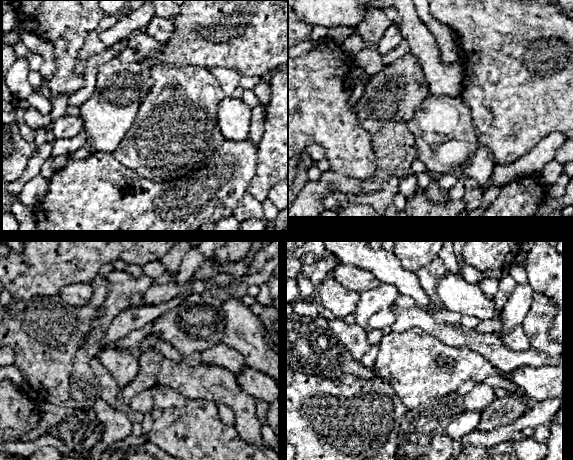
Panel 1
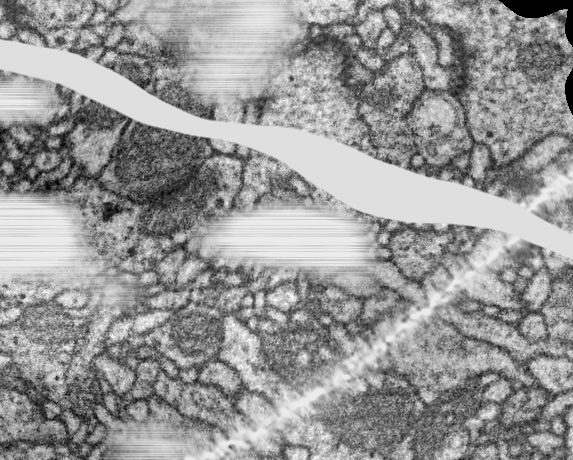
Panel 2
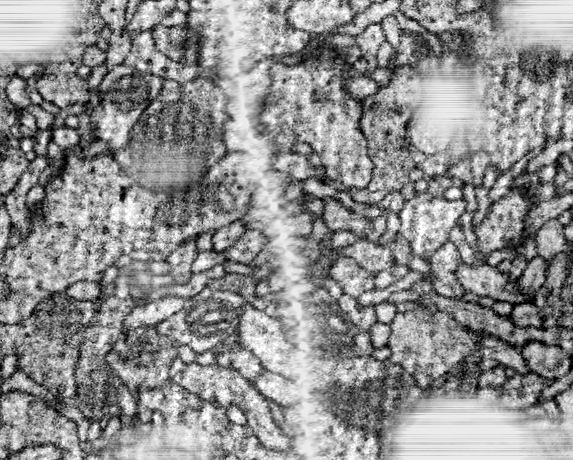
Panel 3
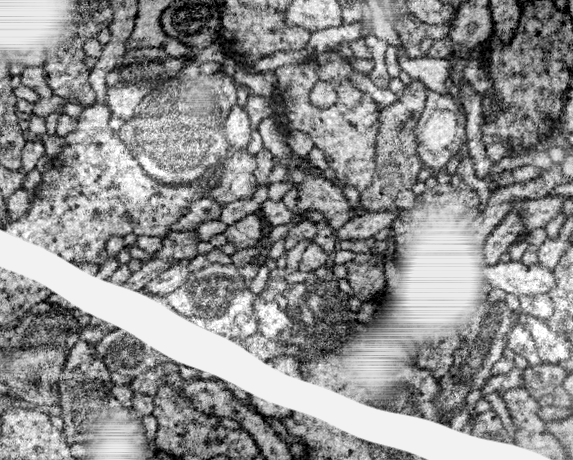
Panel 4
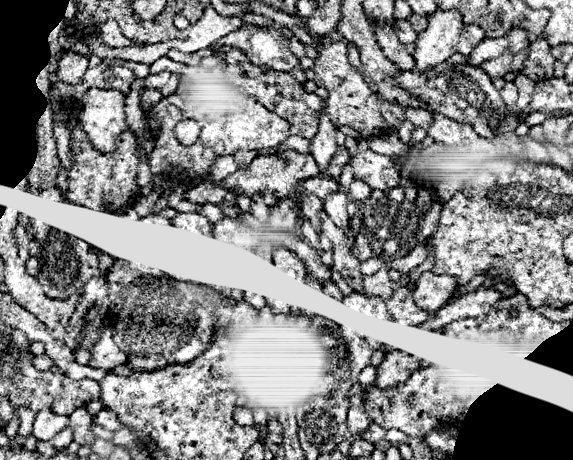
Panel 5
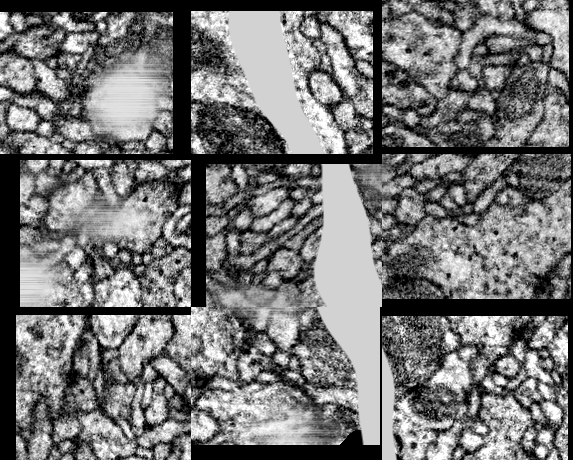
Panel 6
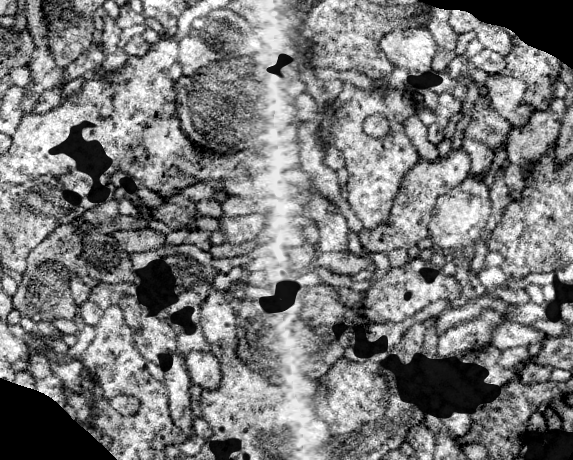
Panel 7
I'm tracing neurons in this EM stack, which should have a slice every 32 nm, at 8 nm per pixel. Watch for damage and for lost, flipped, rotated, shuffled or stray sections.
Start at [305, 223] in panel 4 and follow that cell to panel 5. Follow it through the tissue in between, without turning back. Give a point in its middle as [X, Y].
[312, 205]

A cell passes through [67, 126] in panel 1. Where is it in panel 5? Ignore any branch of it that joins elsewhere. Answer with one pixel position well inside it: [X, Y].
[108, 419]

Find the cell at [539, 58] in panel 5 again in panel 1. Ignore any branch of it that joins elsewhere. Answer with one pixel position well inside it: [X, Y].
[505, 411]

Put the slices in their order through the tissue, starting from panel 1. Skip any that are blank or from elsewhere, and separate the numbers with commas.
1, 2, 3, 6, 7, 4, 5

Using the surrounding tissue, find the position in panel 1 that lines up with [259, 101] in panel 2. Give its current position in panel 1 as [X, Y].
[264, 111]

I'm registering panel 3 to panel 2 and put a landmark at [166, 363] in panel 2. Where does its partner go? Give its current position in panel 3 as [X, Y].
[182, 348]

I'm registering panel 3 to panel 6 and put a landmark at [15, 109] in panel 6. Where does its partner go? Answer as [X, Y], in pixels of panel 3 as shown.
[535, 323]

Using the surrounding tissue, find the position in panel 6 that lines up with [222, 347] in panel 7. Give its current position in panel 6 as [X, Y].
[314, 112]

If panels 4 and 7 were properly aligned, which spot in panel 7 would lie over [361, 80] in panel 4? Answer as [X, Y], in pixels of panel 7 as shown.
[418, 130]

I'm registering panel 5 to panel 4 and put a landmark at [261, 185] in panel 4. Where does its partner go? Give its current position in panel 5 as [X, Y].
[248, 222]

